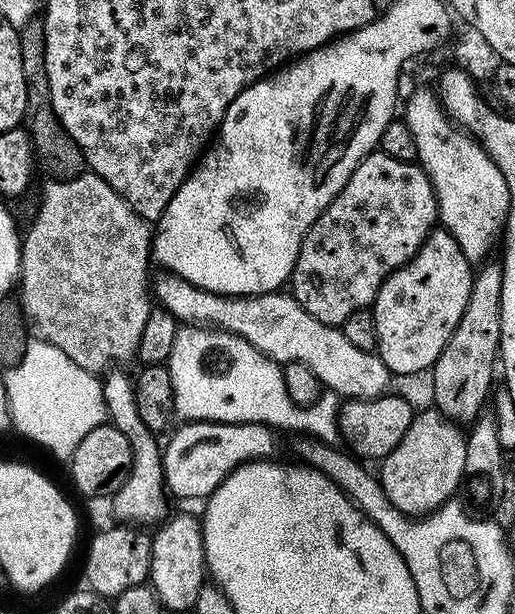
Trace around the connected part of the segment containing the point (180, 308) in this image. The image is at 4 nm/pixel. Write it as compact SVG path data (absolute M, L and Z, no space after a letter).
M164 272L161 275L157 282L155 279L154 294L159 305L169 310L177 323L228 330L239 338L245 338L254 348L258 348L258 352L274 362L301 362L312 370L321 387L328 389L329 386L333 395L345 399L378 398L389 389L390 371L380 357L373 351L354 348L354 344L346 340L343 329L322 324L322 320L314 320L314 316L310 316L310 312L306 312L306 308L302 308L302 304L298 304L291 293L273 292L251 296L211 294L177 274Z

